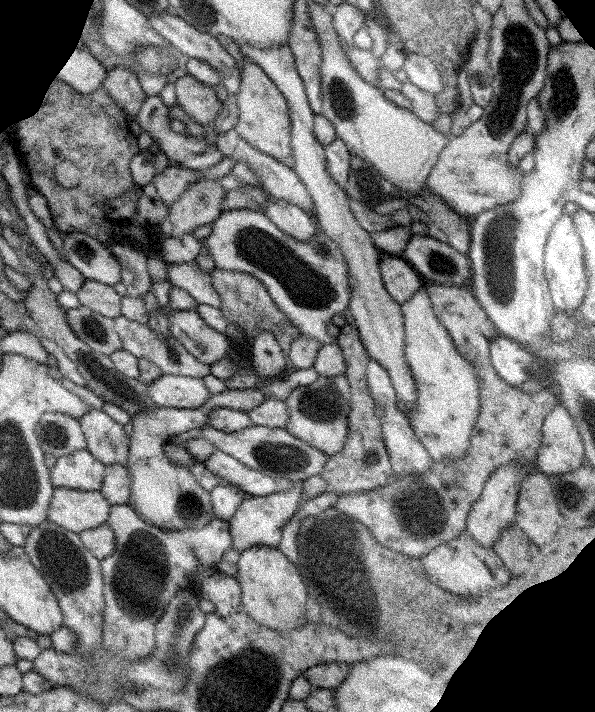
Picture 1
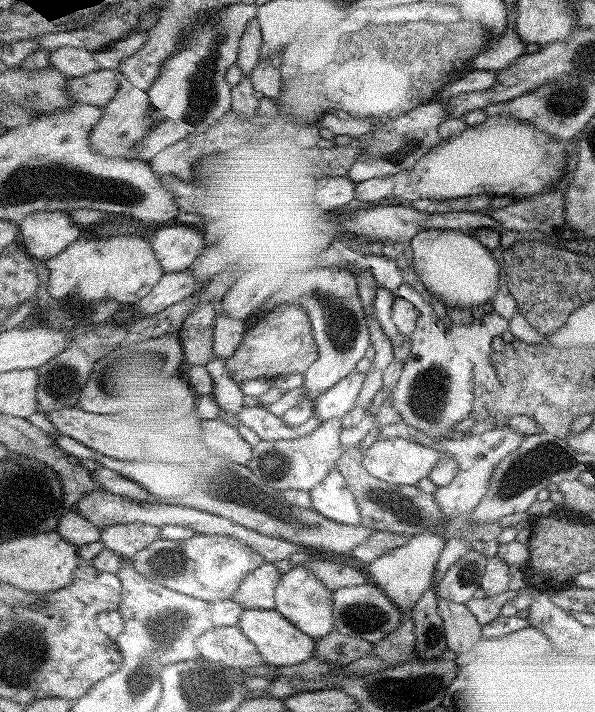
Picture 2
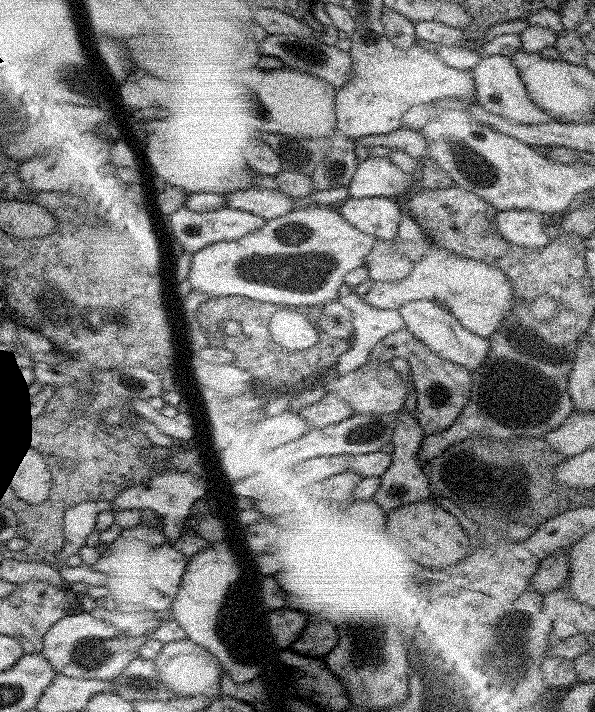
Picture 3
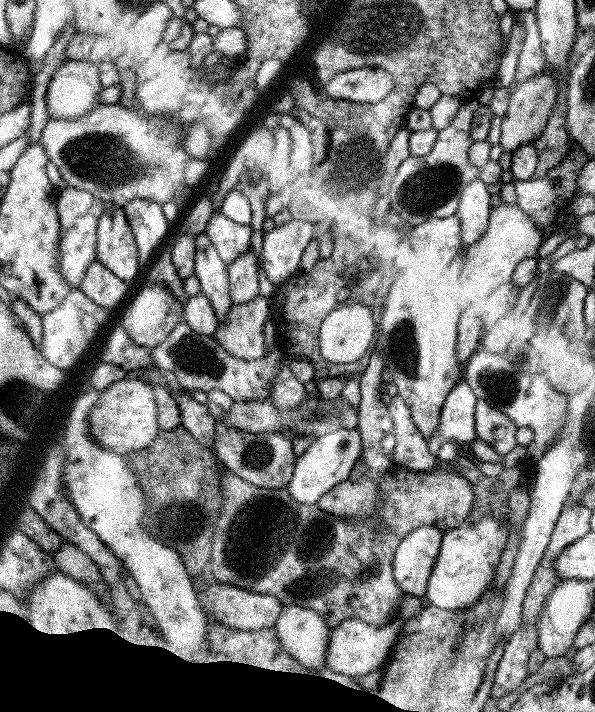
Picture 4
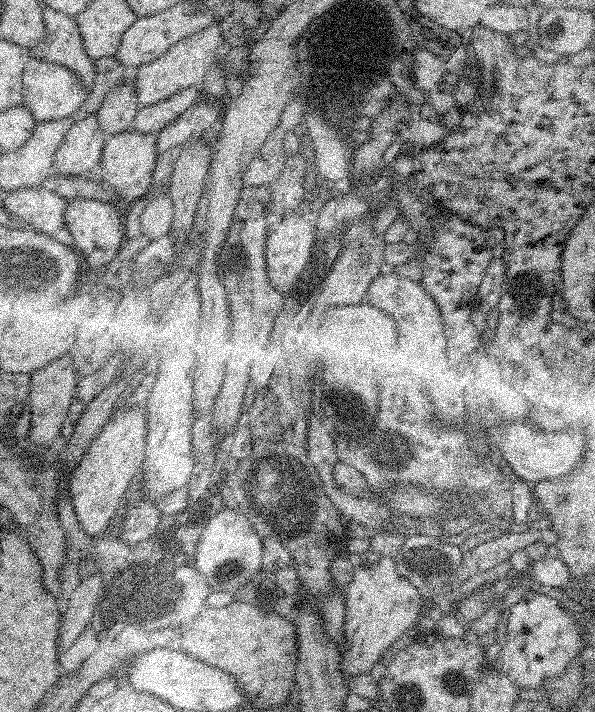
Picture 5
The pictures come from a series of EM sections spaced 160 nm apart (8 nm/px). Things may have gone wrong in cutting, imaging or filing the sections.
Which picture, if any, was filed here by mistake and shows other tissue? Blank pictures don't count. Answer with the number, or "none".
5

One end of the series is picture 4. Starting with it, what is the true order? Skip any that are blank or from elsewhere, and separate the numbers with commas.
4, 3, 1, 2

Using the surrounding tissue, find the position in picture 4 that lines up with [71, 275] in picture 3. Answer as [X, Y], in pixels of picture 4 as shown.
[415, 46]

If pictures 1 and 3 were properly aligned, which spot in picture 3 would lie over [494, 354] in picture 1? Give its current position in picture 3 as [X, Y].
[505, 225]

